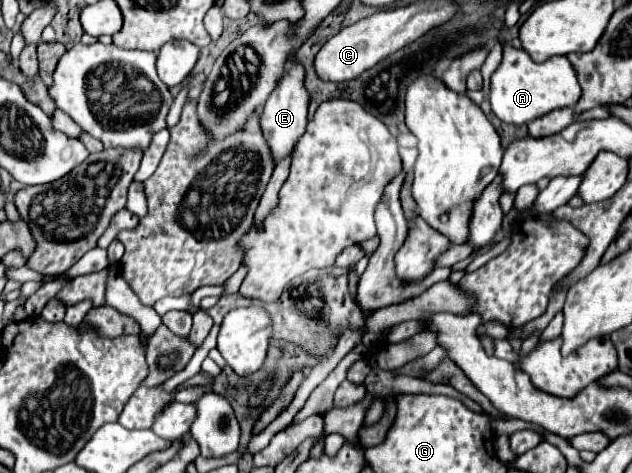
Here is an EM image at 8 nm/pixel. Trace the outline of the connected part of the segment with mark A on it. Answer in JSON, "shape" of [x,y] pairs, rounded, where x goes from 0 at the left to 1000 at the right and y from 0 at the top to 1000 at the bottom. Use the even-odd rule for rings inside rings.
{"shape":[[[809,95],[796,104],[796,129],[777,163],[777,230],[793,256],[828,264],[869,235],[907,226],[916,209],[919,180],[897,121],[847,133],[831,108],[812,104]]]}

